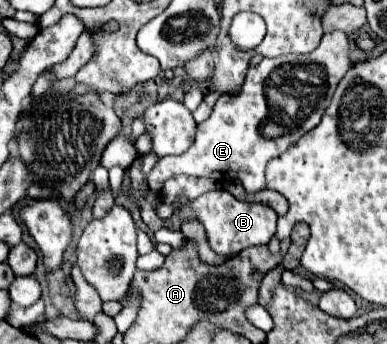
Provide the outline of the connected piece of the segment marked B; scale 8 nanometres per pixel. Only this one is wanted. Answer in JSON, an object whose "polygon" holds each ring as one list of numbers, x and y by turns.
{"polygon":[[219,190,211,194,203,194,187,204,175,202,175,212,163,220,163,226,167,230,181,230,185,222,197,220,205,228,205,236,213,252,219,256,235,256,245,248,259,246,259,244,269,244,271,236,275,234,277,228,277,212,261,202,241,202,233,194]]}

